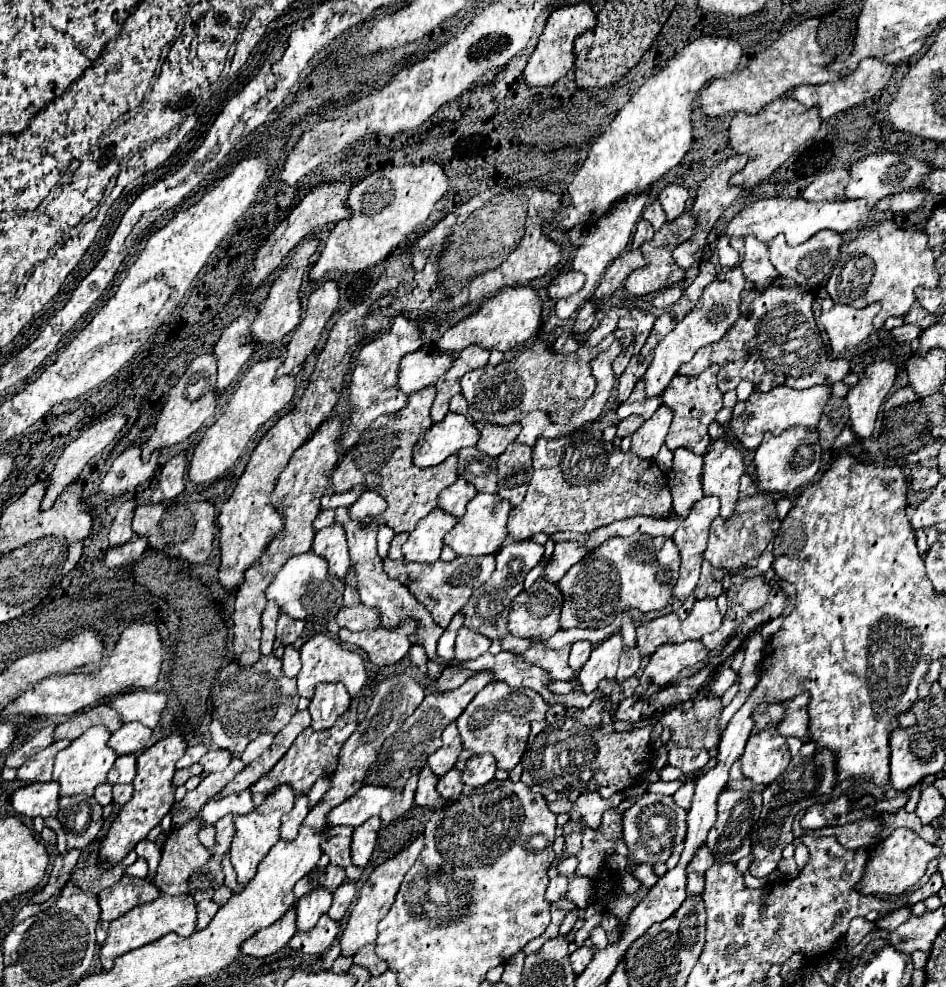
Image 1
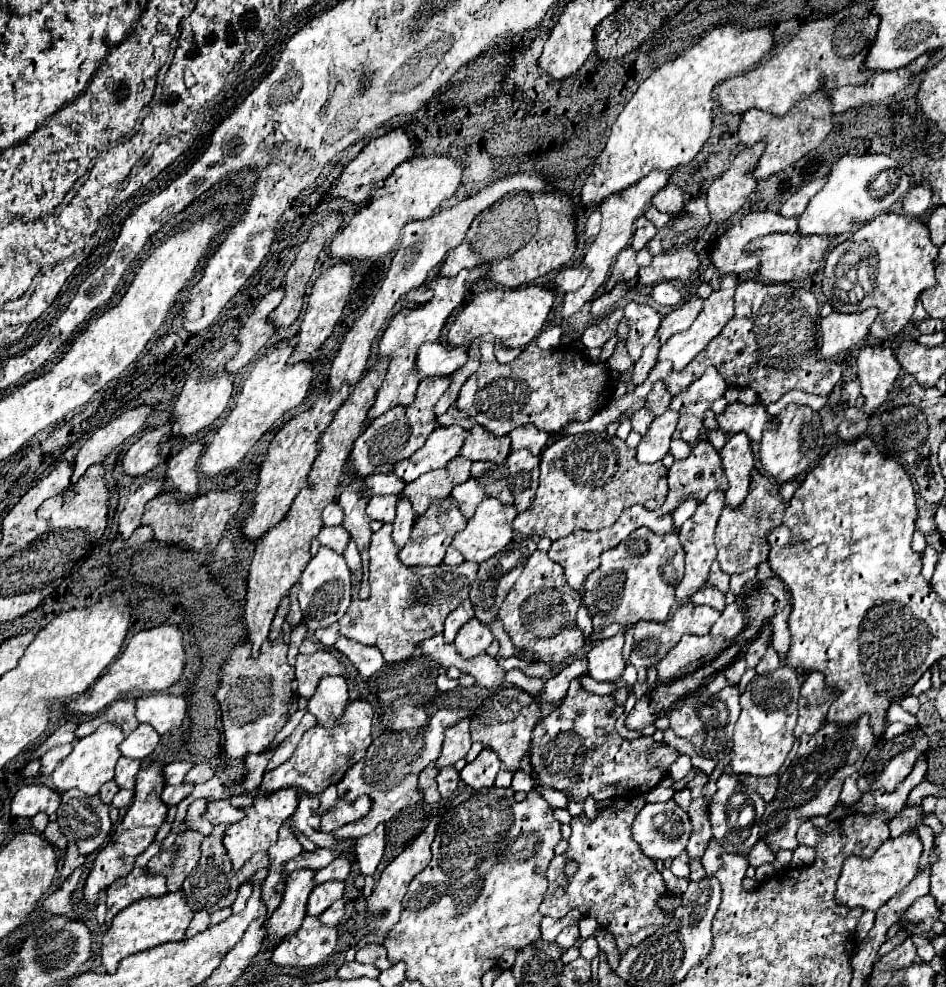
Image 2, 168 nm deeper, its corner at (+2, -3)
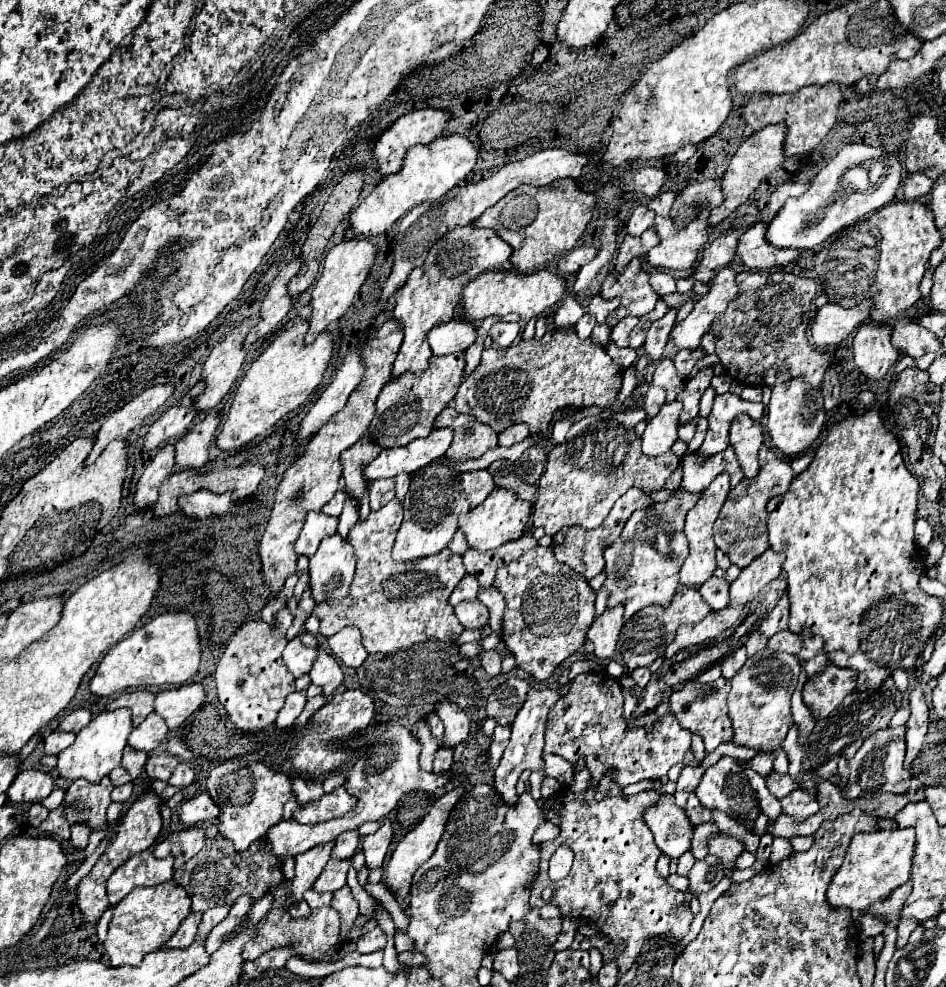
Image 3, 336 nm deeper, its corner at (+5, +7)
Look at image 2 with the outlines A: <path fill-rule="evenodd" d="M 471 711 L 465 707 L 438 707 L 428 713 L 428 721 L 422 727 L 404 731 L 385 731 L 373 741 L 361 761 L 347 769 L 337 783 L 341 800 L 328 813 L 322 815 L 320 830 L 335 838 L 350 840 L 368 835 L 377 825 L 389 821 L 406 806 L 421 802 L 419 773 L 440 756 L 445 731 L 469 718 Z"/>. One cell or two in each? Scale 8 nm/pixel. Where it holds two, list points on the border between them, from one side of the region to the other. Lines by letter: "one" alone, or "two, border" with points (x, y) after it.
A: two, border (341, 800), (350, 801), (367, 794), (372, 804), (359, 820), (330, 833)

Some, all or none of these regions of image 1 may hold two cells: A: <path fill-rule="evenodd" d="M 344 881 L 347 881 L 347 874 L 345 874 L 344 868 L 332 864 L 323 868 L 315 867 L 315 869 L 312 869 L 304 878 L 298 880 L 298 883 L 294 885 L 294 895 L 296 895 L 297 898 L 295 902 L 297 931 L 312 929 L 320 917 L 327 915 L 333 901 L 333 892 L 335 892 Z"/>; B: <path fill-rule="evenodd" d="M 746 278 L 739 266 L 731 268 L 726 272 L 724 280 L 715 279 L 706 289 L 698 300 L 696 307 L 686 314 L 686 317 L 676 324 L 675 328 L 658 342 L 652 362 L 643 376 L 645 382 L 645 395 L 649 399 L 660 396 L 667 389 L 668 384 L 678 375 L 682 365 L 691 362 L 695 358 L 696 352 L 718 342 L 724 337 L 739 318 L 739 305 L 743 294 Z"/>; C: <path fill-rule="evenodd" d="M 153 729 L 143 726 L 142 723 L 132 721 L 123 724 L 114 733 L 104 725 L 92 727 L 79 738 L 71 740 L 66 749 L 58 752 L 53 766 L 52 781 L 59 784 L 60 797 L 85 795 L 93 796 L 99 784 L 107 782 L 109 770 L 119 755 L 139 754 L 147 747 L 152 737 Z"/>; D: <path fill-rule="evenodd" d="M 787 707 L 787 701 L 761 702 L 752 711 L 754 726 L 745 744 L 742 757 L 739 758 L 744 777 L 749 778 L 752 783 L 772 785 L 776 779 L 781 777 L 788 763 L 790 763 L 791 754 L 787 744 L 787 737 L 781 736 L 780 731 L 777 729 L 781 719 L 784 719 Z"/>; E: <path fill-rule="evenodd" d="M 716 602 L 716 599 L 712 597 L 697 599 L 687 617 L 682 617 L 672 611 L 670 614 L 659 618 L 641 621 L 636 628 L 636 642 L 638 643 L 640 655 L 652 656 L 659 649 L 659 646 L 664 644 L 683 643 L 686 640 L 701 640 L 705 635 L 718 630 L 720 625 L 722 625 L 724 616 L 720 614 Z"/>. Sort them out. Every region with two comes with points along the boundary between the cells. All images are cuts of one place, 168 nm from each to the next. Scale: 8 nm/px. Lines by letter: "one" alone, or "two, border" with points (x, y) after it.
A: two, border (332, 893), (325, 887), (316, 887), (297, 898)
B: one
C: two, border (112, 733), (107, 743), (119, 754)
D: one
E: one

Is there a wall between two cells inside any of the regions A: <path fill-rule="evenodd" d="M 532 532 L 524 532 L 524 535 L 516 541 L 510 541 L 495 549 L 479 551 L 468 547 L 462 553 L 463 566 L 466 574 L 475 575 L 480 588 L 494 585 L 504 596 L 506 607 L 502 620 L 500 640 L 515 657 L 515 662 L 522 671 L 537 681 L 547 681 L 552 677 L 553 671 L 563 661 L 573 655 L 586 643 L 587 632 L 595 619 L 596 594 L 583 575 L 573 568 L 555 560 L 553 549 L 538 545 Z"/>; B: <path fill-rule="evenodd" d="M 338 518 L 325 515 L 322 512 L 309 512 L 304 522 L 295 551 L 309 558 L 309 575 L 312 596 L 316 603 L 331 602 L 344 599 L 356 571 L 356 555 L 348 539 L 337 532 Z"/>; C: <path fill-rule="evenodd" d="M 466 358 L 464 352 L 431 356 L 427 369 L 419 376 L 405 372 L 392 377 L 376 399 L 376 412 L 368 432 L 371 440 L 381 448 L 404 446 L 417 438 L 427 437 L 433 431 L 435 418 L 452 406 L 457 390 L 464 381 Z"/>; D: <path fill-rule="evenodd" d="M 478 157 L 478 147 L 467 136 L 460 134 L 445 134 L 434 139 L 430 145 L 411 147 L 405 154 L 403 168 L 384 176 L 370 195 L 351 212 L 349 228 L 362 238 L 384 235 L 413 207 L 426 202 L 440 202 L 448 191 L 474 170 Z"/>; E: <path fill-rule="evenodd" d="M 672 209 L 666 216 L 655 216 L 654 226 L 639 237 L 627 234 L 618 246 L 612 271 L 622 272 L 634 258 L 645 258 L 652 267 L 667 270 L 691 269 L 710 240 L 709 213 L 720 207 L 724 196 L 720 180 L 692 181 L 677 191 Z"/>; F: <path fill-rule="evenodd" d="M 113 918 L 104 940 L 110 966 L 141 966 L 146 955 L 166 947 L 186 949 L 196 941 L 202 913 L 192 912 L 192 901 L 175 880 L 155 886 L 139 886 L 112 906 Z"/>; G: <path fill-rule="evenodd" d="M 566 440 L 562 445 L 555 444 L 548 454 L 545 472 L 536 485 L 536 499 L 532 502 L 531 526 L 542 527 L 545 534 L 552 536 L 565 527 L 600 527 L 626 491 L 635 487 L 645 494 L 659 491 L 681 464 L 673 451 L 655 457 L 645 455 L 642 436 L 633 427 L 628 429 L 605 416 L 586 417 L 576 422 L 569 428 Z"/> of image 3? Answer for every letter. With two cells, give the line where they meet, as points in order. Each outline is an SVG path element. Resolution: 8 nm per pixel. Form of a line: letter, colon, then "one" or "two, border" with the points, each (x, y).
A: two, border (537, 545), (529, 548), (516, 559), (501, 566), (494, 576), (494, 584)
B: two, border (336, 532), (327, 536), (318, 545), (310, 558)
C: one
D: one
E: two, border (654, 225), (659, 241), (645, 257)
F: two, border (192, 912), (180, 923), (165, 943), (165, 946)
G: one

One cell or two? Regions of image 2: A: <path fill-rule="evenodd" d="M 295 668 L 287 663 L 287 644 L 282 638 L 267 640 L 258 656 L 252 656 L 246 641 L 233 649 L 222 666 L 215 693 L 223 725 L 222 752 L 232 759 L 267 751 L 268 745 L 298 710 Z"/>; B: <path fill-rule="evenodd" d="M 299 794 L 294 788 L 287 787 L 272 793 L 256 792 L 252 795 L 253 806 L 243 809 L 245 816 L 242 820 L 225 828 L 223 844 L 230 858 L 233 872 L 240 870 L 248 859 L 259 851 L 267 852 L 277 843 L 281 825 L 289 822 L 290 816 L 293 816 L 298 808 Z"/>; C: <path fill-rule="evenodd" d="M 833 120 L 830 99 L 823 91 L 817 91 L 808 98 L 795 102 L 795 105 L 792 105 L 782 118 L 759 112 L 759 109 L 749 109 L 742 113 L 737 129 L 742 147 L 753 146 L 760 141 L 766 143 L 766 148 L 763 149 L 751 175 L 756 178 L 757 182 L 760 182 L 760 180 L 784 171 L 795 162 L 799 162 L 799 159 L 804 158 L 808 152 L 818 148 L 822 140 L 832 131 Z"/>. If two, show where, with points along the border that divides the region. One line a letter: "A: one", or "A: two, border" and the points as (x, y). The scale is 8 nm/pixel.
A: one
B: one
C: one

